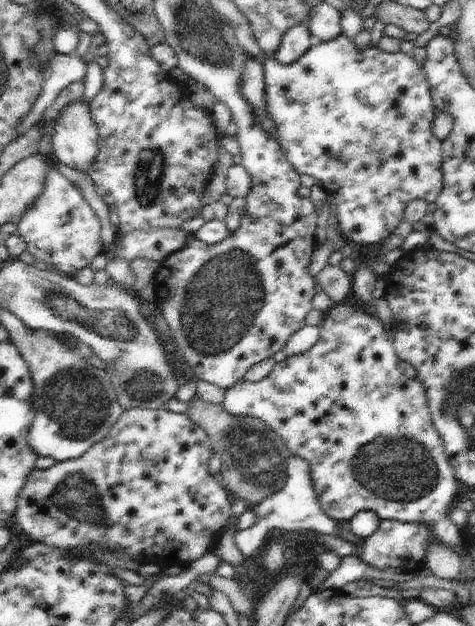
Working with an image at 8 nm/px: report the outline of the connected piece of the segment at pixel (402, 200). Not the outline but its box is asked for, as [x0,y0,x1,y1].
[263,35,443,245]

